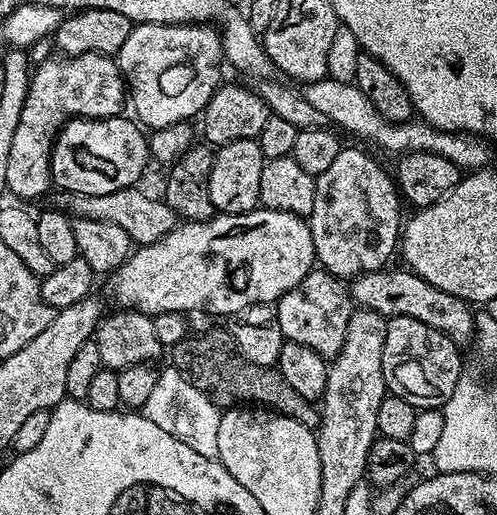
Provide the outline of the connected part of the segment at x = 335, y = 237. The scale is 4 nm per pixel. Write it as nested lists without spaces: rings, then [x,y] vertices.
[[[342,147],[339,155],[315,178],[317,194],[313,214],[307,218],[309,230],[315,243],[317,261],[320,268],[326,269],[331,275],[342,279],[361,277],[364,273],[374,273],[386,268],[389,261],[399,249],[399,238],[403,232],[403,216],[401,217],[402,198],[395,184],[394,178],[372,157],[361,149]]]

